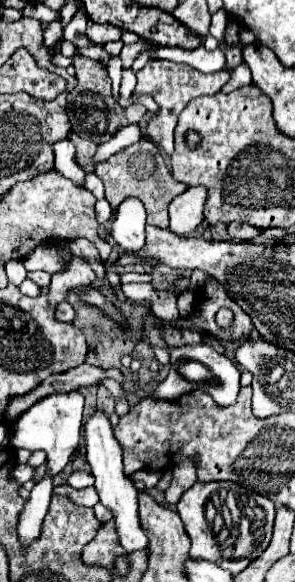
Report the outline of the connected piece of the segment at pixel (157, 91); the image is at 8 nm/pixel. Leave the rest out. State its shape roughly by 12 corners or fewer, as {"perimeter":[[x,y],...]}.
{"perimeter":[[150,60],[134,92],[158,112],[144,138],[170,156],[178,114],[190,100],[220,92],[230,72],[212,74]]}

